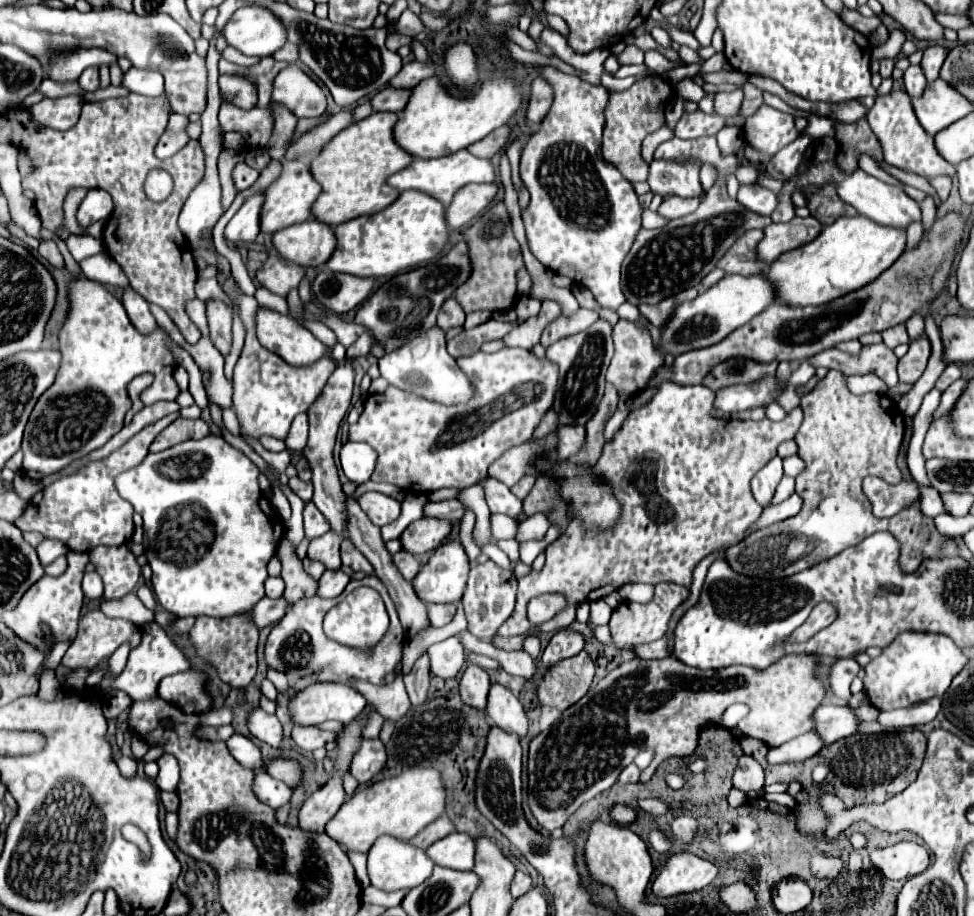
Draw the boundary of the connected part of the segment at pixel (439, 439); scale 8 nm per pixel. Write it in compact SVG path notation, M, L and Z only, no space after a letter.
M503 348L487 354L477 352L467 358L457 358L461 372L473 382L473 398L465 404L445 406L429 402L417 394L389 386L383 394L371 394L365 400L365 410L357 424L349 426L349 440L367 442L379 454L377 468L371 476L373 482L387 482L405 492L429 494L441 488L467 488L487 476L487 468L505 450L523 444L531 438L541 416L549 410L557 388L557 366L549 360L539 360L531 350Z

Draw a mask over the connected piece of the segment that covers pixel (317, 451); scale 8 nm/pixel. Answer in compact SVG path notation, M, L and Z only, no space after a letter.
M345 358L343 362L337 364L335 372L331 374L329 382L325 384L325 388L321 392L321 398L317 398L317 402L307 412L311 428L309 428L309 442L307 442L305 450L303 450L303 454L309 460L311 470L313 470L313 486L315 486L313 504L329 520L331 530L341 534L343 540L349 540L349 532L345 530L345 522L347 522L345 514L347 514L347 510L345 510L345 494L341 490L341 482L339 482L337 468L335 468L335 462L333 462L333 446L335 446L339 424L341 424L341 420L345 418L345 414L349 410L351 396L353 396L353 386L355 386L355 368L353 368L351 360Z

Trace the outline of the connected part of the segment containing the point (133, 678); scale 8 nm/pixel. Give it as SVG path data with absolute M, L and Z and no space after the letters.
M151 622L151 624L141 626L141 634L143 634L143 642L135 650L131 650L123 674L115 680L106 677L95 687L97 698L101 698L105 693L115 689L129 692L133 696L133 700L153 698L157 694L157 684L163 676L191 670L191 662L183 656L183 650L177 644L173 644L173 640L167 636L167 632L159 624Z

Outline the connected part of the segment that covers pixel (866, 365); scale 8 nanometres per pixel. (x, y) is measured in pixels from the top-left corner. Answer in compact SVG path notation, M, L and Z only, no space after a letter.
M885 344L863 346L859 354L847 354L837 348L823 350L807 360L811 366L819 368L837 368L845 374L865 374L875 372L889 388L897 386L897 356Z

